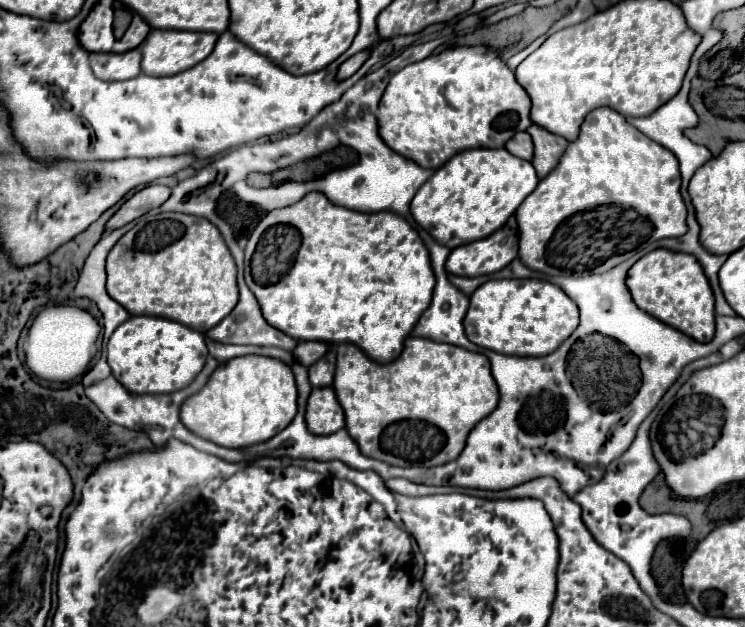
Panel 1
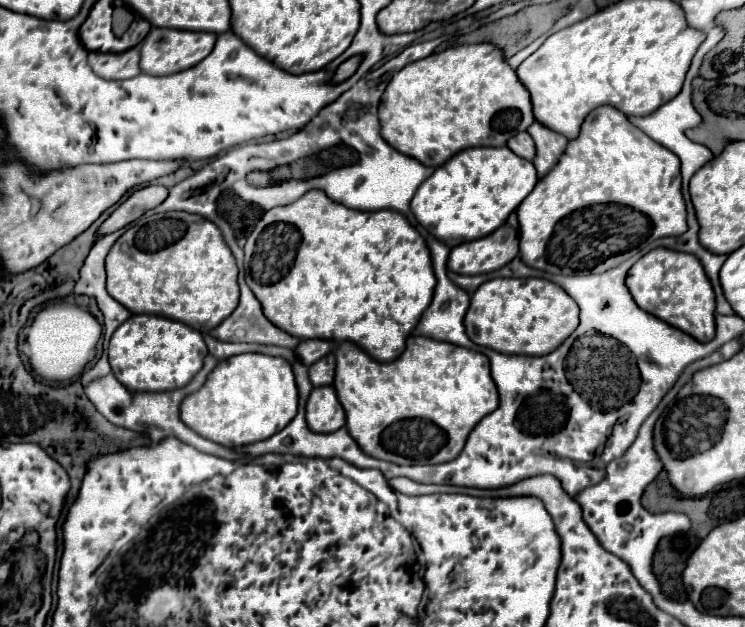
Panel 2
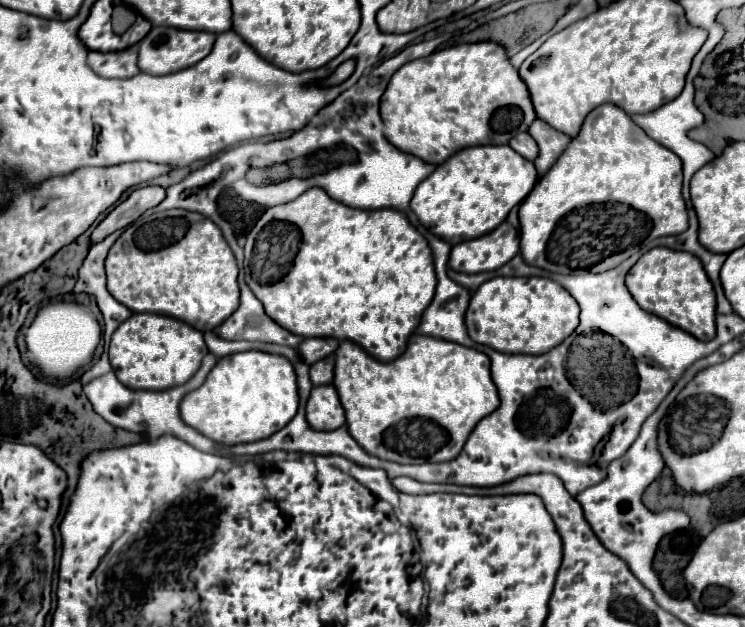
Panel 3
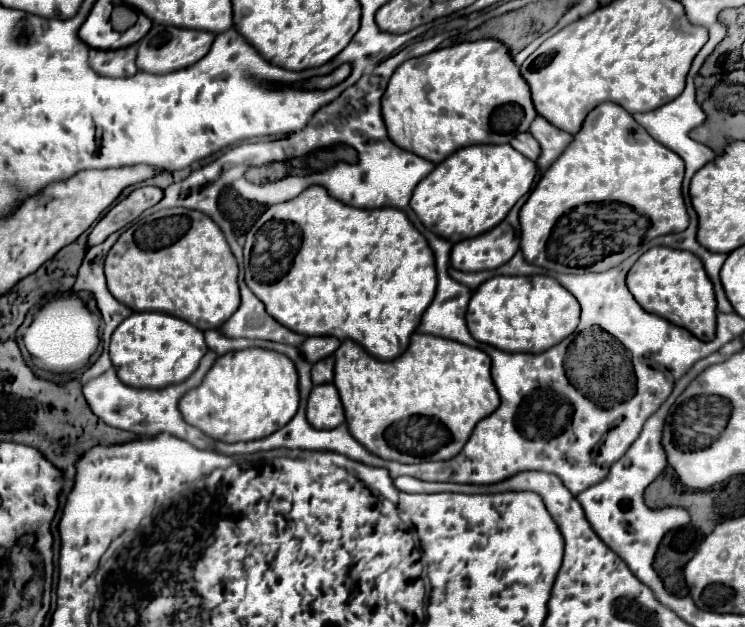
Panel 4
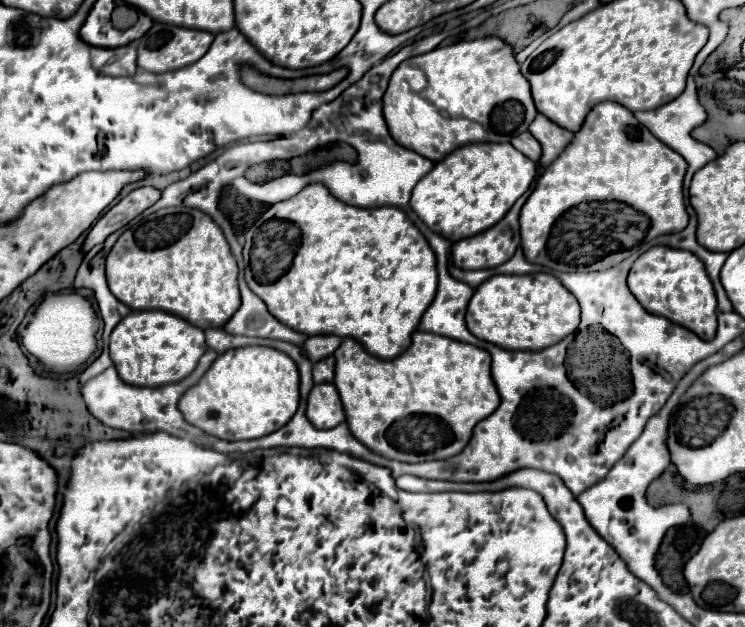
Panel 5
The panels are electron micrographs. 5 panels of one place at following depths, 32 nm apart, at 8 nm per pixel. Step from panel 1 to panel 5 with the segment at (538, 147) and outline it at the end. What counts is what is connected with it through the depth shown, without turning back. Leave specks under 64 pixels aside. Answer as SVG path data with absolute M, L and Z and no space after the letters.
M538 114L538 116L534 118L534 122L530 124L528 130L530 130L532 136L542 144L542 156L540 156L540 160L538 160L538 164L540 164L542 168L550 166L550 164L556 160L556 156L568 146L568 142L570 142L572 136L574 136L570 130L564 130L564 128L556 126L554 122L550 122L550 120L548 120L546 116L542 116L542 114Z

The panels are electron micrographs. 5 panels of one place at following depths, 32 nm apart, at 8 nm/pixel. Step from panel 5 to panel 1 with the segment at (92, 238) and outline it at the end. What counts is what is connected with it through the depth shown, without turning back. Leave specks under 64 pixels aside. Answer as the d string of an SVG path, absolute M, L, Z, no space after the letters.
M146 186L150 190L138 190L130 200L126 200L122 204L122 208L108 220L106 230L116 230L136 218L140 218L142 214L158 208L164 204L164 200L168 200L168 196L172 194L172 190L168 186Z

